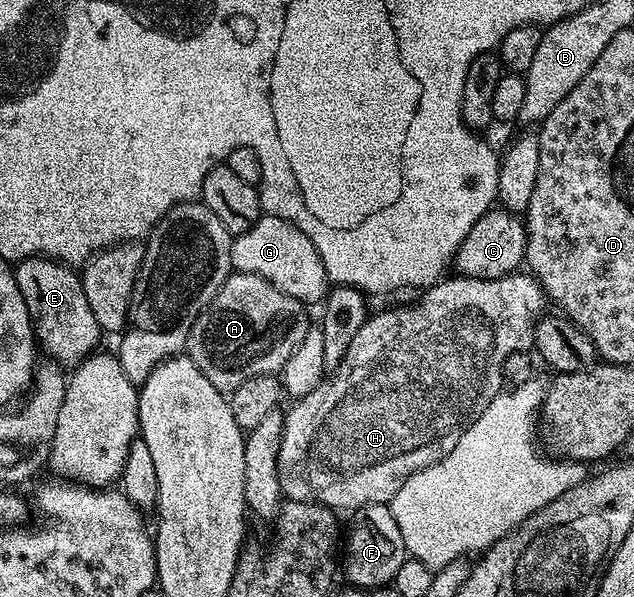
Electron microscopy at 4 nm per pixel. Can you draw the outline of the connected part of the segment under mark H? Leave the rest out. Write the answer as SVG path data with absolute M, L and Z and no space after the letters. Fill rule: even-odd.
M512 274L496 280L482 280L468 276L452 275L444 278L438 284L432 284L422 293L420 300L407 304L404 308L387 308L384 312L368 315L367 320L357 330L357 338L349 342L349 350L345 350L345 358L335 369L313 390L313 394L305 394L294 401L291 409L286 409L283 417L283 437L281 450L277 454L277 470L279 471L279 491L287 500L309 500L316 504L324 504L332 510L347 508L354 510L367 504L390 505L391 499L401 490L404 480L420 472L423 468L433 466L441 458L457 446L464 430L474 422L476 416L483 411L489 401L499 392L504 391L503 363L510 356L530 349L534 345L533 330L535 321L544 315L545 297L539 281L530 274Z

